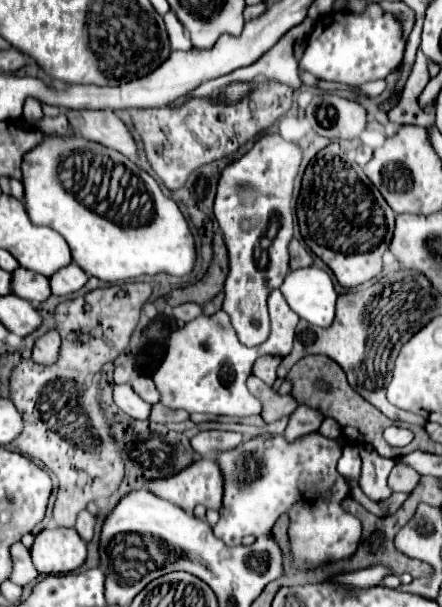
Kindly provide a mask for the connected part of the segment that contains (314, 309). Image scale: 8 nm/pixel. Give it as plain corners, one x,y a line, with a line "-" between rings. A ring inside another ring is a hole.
316,266
290,270
286,274
286,282
280,286
280,292
288,306
310,324
326,328
334,320
338,294
326,270

